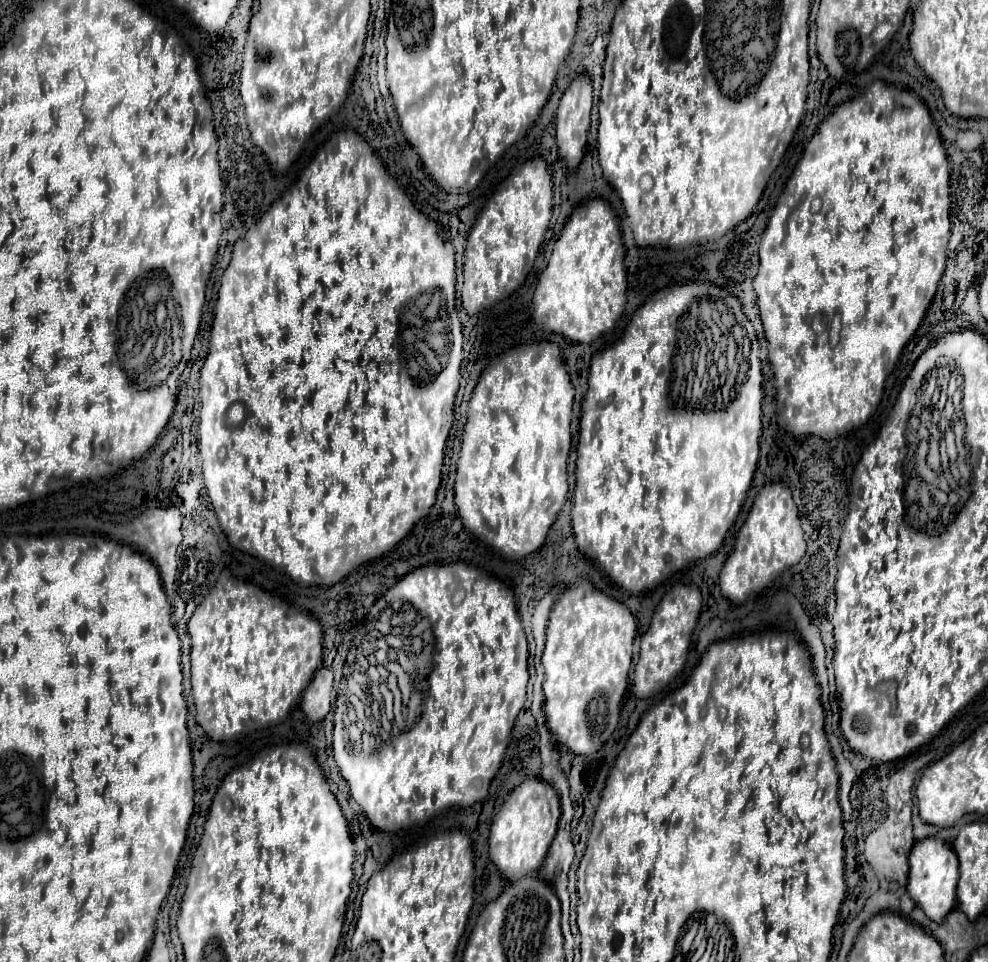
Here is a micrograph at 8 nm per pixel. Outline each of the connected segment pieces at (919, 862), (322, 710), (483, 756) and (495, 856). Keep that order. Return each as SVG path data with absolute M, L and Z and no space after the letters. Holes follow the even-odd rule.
M925 838L919 840L911 854L909 854L909 874L907 874L907 892L919 904L919 908L927 914L927 918L933 918L933 922L943 922L943 918L957 906L957 882L959 882L959 870L957 870L957 854L953 848L937 838Z
M329 668L317 670L301 698L301 708L309 722L321 722L329 714L331 688L333 688L333 672Z
M457 562L457 564L441 564L441 566L421 566L421 568L417 568L417 570L413 570L411 574L407 574L405 578L401 578L381 600L377 600L375 604L373 604L373 608L371 608L371 612L367 614L367 618L365 618L365 622L367 622L367 626L363 626L363 634L357 634L355 638L359 638L359 642L355 642L355 658L351 658L351 662L345 662L345 666L355 666L355 678L351 678L351 684L353 686L347 686L345 690L339 690L337 692L337 708L335 708L335 714L333 714L333 720L335 720L335 728L333 728L333 758L335 758L335 764L339 766L339 772L341 772L341 776L343 776L343 780L349 784L349 790L351 790L351 796L353 796L353 800L361 806L361 810L365 812L365 816L369 818L369 822L377 828L377 830L381 830L381 832L399 832L399 830L409 830L409 828L413 828L413 826L423 826L423 824L427 824L431 818L435 818L439 812L443 812L443 810L447 810L447 808L471 808L473 804L477 804L477 802L481 802L481 800L485 800L487 798L487 794L489 794L489 786L491 786L491 780L495 778L495 774L499 772L499 768L501 768L501 764L503 764L503 756L505 756L505 750L507 750L507 746L509 746L509 740L511 740L511 730L513 730L513 724L515 724L515 718L517 718L517 714L519 714L519 710L523 708L523 702L525 702L525 694L527 694L527 680L529 680L529 672L527 672L527 656L529 656L529 648L527 648L527 638L525 638L525 632L523 632L523 626L521 626L521 620L519 620L519 614L517 614L517 606L515 606L515 598L513 598L513 592L503 584L503 582L499 582L499 580L495 580L495 578L491 578L490 575L482 571L478 568L473 568L473 566L469 566L469 564L465 564L465 562ZM379 650L385 650L387 652L387 660L379 660L379 656L377 656L377 652ZM405 658L409 658L409 660L427 660L427 658L431 658L431 662L433 662L433 670L431 670L431 674L429 674L429 678L427 678L427 674L401 674L399 670L395 670L395 672L391 672L393 668L389 668L389 666L393 666L393 662L397 662L399 666L403 666L407 660ZM379 666L383 666L385 670L389 670L391 672L391 676L395 676L395 686L393 688L385 688L383 690L383 694L379 694L379 702L375 702L375 706L371 706L371 710L367 710L367 718L363 718L363 720L359 720L357 716L353 716L349 710L347 710L347 698L367 698L367 694L375 694L375 686L379 686L377 682L371 682L371 676L381 676L381 674L377 674L377 668Z
M525 780L505 798L505 804L493 818L489 836L489 858L505 880L515 882L515 878L539 870L555 838L559 816L559 796L543 780Z

